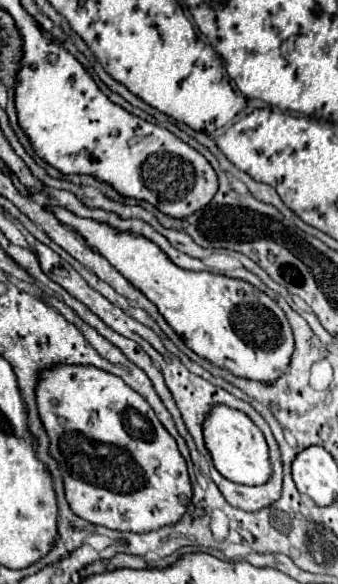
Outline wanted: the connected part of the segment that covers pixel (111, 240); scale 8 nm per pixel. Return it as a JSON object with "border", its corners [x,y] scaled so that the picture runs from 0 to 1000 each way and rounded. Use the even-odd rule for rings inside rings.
{"border":[[[148,351],[148,365],[189,385],[231,392],[254,406],[254,420],[290,433],[325,433],[325,454],[467,526],[491,553],[580,608],[675,632],[698,646],[775,656],[799,656],[846,635],[870,601],[870,577],[840,533],[781,498],[669,471],[550,464],[515,454],[456,413],[402,399],[349,399],[349,392],[308,378],[231,372],[172,351]]]}

